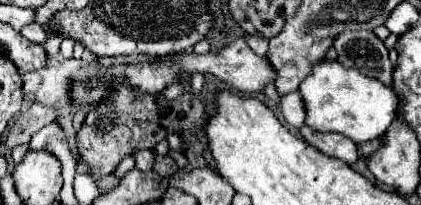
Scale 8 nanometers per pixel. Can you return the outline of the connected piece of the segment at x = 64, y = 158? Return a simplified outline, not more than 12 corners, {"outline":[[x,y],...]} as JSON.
{"outline":[[49,123],[29,141],[31,151],[49,151],[61,163],[63,189],[73,189],[77,161],[63,131]]}

